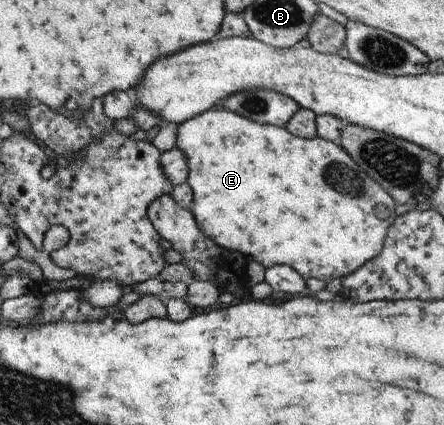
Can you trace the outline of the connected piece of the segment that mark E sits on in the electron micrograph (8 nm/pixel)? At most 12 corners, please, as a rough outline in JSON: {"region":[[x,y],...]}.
{"region":[[216,108],[180,124],[220,247],[326,283],[396,202],[339,142]]}

